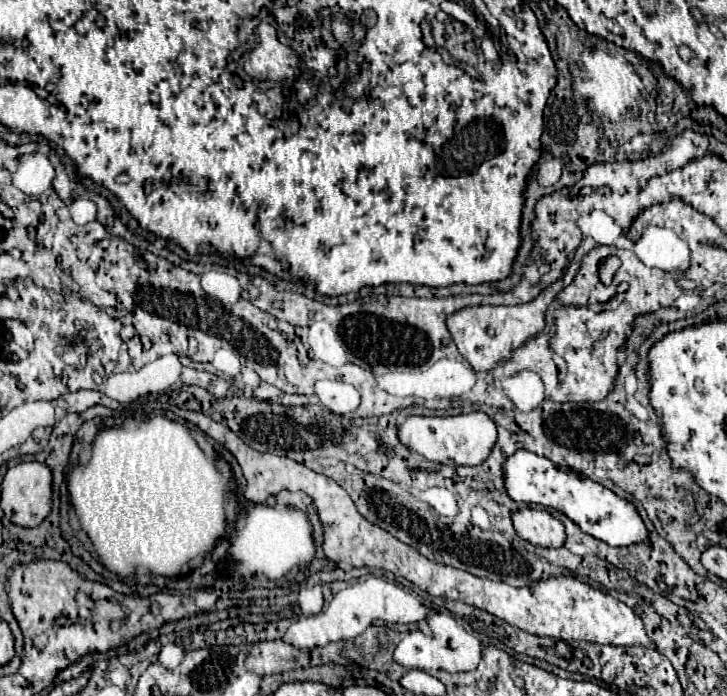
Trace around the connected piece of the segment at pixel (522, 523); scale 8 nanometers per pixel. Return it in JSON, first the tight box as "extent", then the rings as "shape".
{"extent":[512,508,566,548],"shape":[[[524,508],[512,514],[514,528],[520,538],[546,548],[560,548],[566,542],[564,524],[546,510]]]}

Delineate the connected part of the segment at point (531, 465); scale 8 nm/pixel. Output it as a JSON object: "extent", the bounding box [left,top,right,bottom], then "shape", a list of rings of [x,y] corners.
{"extent":[504,450,650,546],"shape":[[[518,450],[514,456],[510,456],[506,460],[504,472],[506,472],[504,484],[506,484],[508,496],[516,502],[550,506],[550,508],[566,514],[586,534],[590,534],[610,546],[630,546],[630,544],[640,544],[640,542],[650,544],[648,530],[646,530],[636,506],[630,500],[616,496],[612,490],[604,488],[598,482],[592,482],[590,478],[586,478],[574,470],[564,470],[544,456],[532,454],[528,450]]]}

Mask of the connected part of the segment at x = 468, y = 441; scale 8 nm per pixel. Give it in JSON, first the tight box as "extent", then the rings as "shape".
{"extent":[398,412,496,466],"shape":[[[470,412],[448,418],[408,416],[398,428],[398,438],[412,452],[422,454],[426,460],[434,460],[448,466],[480,466],[496,444],[496,424],[484,412]]]}

